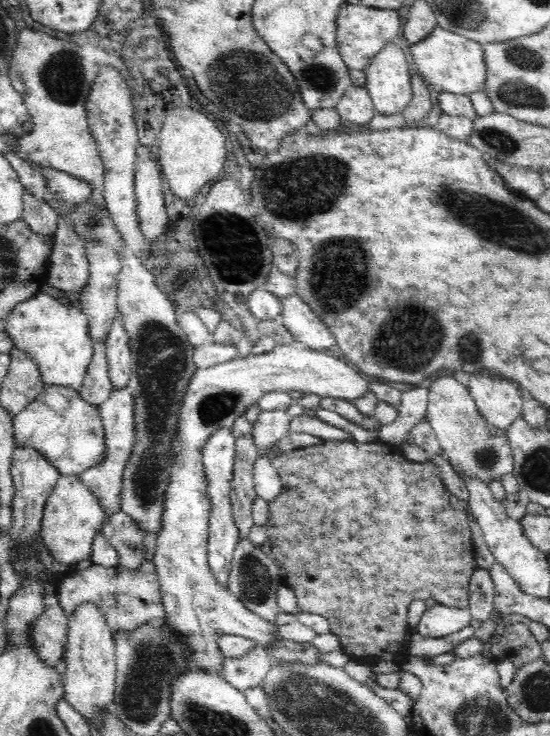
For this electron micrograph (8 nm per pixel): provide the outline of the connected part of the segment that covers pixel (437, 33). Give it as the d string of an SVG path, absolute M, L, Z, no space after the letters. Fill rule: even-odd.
M437 26L428 38L411 46L411 53L413 66L427 84L440 86L440 92L469 95L485 90L487 65L484 47L479 42Z

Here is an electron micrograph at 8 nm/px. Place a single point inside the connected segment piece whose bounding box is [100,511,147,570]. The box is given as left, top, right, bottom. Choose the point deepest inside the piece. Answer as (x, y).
(119, 530)

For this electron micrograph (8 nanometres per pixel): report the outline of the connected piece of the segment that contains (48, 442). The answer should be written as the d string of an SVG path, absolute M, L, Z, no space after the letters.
M48 386L30 404L13 416L15 446L28 444L41 452L60 475L81 475L96 468L106 456L103 420L98 406L81 397L75 388Z

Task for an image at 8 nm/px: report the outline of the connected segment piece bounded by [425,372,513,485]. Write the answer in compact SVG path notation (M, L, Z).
M444 372L433 380L429 387L425 418L432 425L441 450L446 453L450 465L456 471L462 471L468 476L475 476L488 485L492 480L501 480L501 476L513 472L513 455L507 431L489 423L489 420L478 410L469 388L458 382L452 372Z

